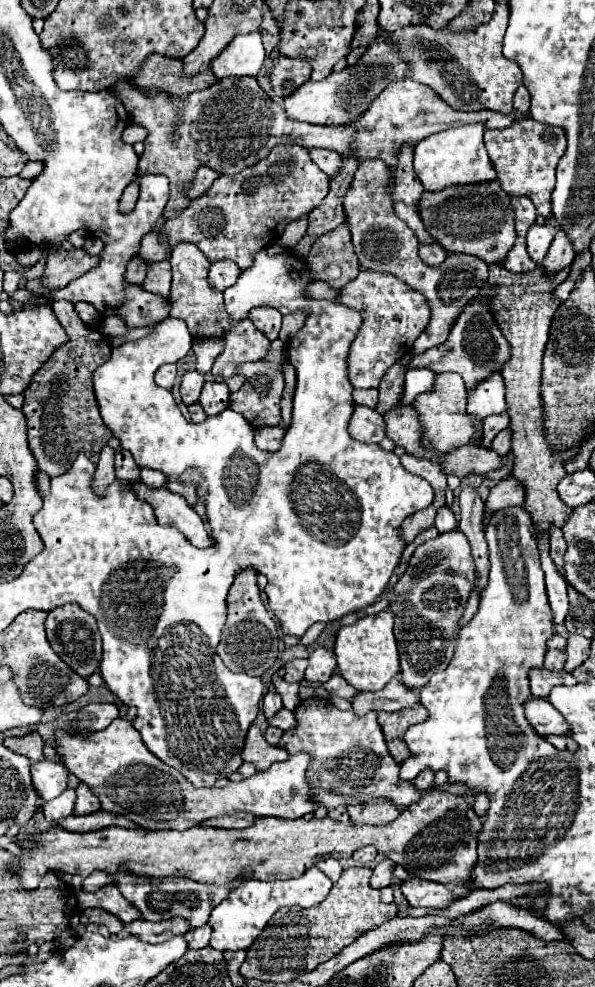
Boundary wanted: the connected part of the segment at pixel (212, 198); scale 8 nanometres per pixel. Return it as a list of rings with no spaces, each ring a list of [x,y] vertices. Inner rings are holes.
[[[277,145],[257,165],[237,175],[221,175],[213,187],[183,211],[181,217],[167,219],[161,235],[148,233],[141,241],[139,256],[147,263],[169,259],[173,245],[189,241],[211,261],[231,259],[239,269],[249,269],[257,251],[275,243],[285,225],[315,209],[329,193],[329,177],[311,161],[309,151],[297,145]]]

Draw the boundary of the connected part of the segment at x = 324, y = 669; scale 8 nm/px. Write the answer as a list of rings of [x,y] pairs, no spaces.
[[[317,647],[317,649],[309,655],[309,667],[307,667],[307,671],[305,671],[305,679],[321,685],[321,683],[329,681],[331,673],[335,673],[335,669],[337,669],[335,653],[333,653],[331,649]]]

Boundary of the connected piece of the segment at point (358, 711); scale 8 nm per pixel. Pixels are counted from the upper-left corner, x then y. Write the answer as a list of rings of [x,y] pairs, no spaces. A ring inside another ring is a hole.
[[[397,675],[381,691],[357,693],[351,699],[351,705],[355,715],[367,715],[369,711],[399,711],[405,707],[419,705],[419,693],[405,687]]]

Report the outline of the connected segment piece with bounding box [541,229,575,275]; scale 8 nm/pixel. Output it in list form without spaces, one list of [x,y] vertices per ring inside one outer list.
[[[559,229],[559,233],[555,235],[555,239],[553,239],[553,243],[551,243],[551,247],[549,247],[549,251],[547,251],[541,267],[543,267],[545,275],[555,275],[561,269],[569,267],[573,263],[573,259],[575,259],[573,245],[569,243],[567,235]]]

